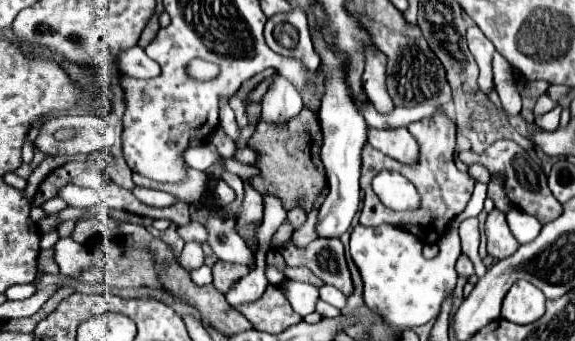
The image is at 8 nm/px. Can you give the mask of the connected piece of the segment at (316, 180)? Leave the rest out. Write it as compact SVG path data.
M304 110L294 116L286 126L258 122L252 138L248 140L248 148L252 148L258 154L258 160L254 166L260 174L248 178L248 184L260 192L262 196L276 196L282 200L284 210L292 210L296 206L302 206L306 214L312 212L316 198L326 190L328 178L326 170L322 166L320 148L322 148L322 126L316 114L310 114L310 110Z

